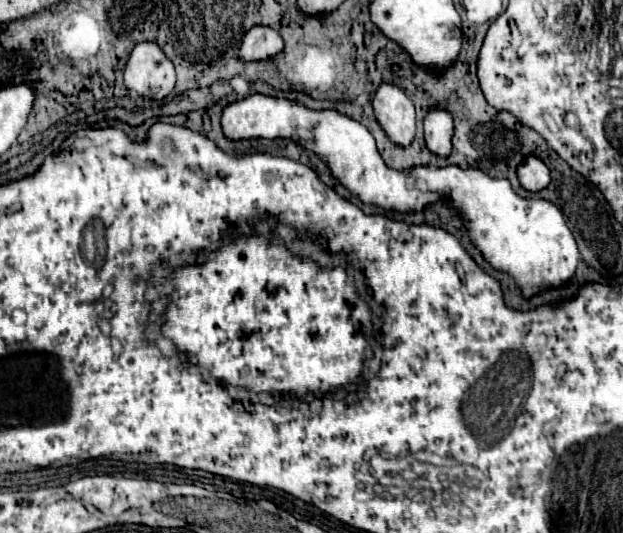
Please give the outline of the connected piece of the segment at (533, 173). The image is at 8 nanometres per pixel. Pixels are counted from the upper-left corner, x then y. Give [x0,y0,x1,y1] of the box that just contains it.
[518,155,550,191]

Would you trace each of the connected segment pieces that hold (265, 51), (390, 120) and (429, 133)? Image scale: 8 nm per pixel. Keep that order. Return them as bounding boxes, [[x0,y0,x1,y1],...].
[[240,27,284,61],[372,83,414,145],[424,107,452,157]]

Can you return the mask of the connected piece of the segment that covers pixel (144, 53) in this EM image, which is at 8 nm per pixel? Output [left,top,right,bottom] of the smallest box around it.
[124,41,174,99]

